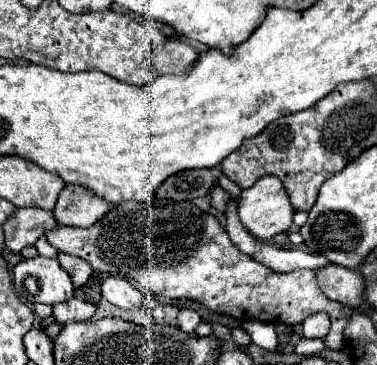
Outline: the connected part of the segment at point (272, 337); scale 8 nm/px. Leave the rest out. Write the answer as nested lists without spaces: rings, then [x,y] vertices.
[[[245,321],[243,327],[251,335],[255,345],[259,345],[263,349],[277,349],[277,333],[275,333],[275,327],[271,323]]]

